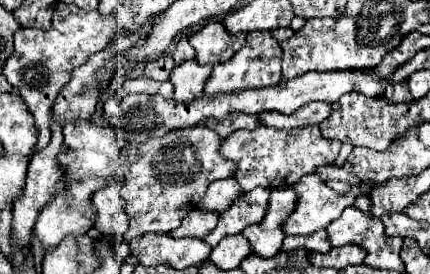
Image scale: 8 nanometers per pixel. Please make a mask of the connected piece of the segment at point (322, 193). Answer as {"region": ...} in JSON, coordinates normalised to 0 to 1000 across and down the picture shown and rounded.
{"region":[[[705,639],[705,653],[695,653],[695,668],[686,668],[686,682],[677,682],[691,704],[691,741],[686,741],[681,777],[658,807],[658,843],[667,858],[723,858],[742,836],[756,836],[774,799],[784,799],[793,785],[793,770],[802,755],[821,748],[830,712],[858,704],[863,682],[867,682],[863,668],[844,668],[835,682],[821,682],[812,704],[788,712],[770,682],[760,682],[737,639]]]}

